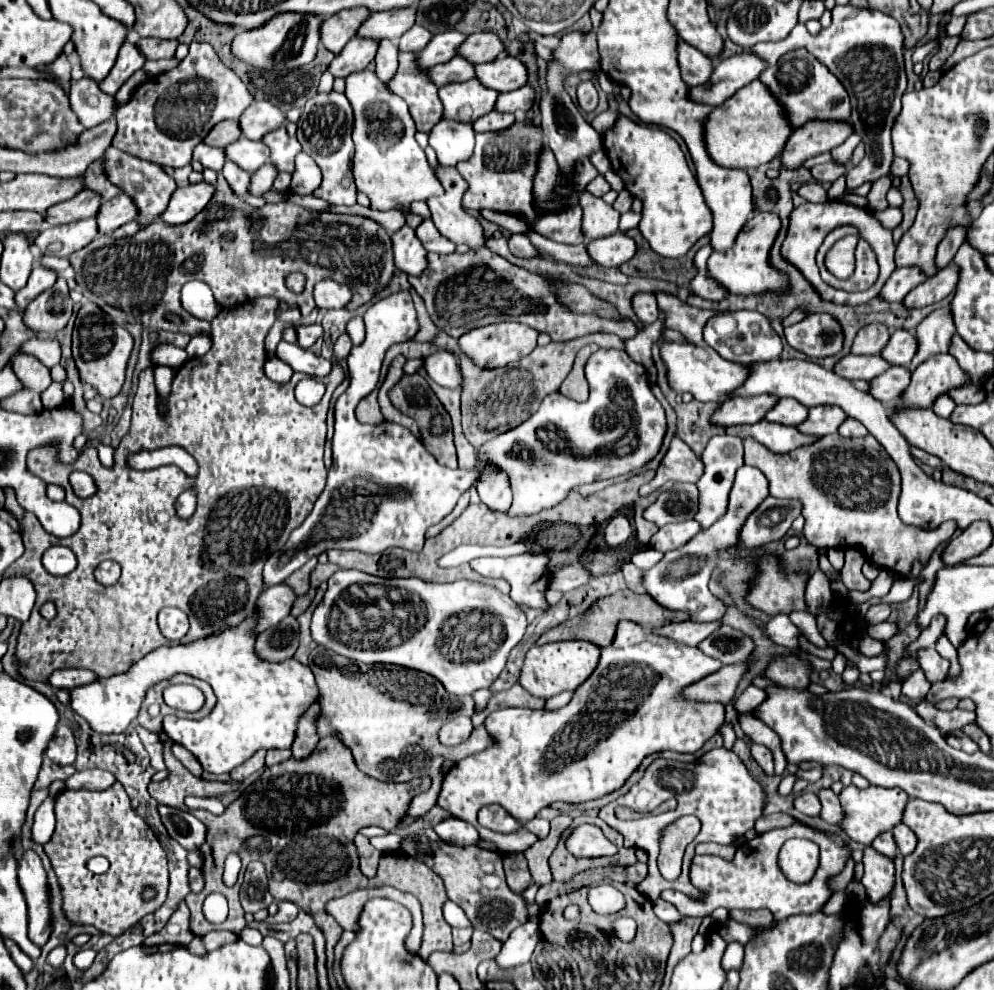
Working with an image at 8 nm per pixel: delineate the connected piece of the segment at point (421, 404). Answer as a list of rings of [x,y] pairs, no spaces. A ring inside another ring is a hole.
[[[418,373],[404,375],[402,381],[390,391],[390,399],[396,409],[400,409],[402,413],[406,413],[408,417],[412,417],[418,423],[422,437],[424,437],[424,447],[436,457],[436,461],[444,467],[456,469],[458,463],[456,463],[456,447],[452,441],[452,421],[450,421],[450,415],[446,413],[446,409],[442,407],[442,403],[438,401],[438,397],[434,395],[434,391],[430,389],[428,381]]]

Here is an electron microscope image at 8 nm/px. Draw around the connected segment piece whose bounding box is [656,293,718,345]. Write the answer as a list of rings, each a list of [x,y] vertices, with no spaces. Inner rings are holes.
[[[656,293],[660,309],[666,313],[666,327],[676,329],[682,333],[686,343],[692,345],[704,345],[702,329],[708,321],[708,317],[714,317],[716,309],[698,309],[690,307],[688,303],[682,303],[678,297],[668,293]]]

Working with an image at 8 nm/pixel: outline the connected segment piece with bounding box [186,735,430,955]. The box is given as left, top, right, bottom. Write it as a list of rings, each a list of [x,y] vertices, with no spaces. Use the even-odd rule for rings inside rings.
[[[330,735],[320,739],[310,757],[304,757],[302,761],[292,757],[264,769],[260,779],[252,783],[252,791],[242,793],[224,815],[216,817],[204,809],[194,809],[192,813],[206,823],[208,837],[200,849],[204,859],[202,871],[206,887],[202,893],[190,893],[186,897],[192,933],[202,937],[210,931],[224,929],[240,935],[240,931],[246,927],[246,923],[238,923],[238,883],[234,887],[226,887],[222,883],[222,865],[226,855],[230,851],[238,851],[244,865],[248,865],[252,859],[266,863],[274,899],[292,901],[304,913],[312,915],[316,925],[324,931],[326,951],[332,955],[344,929],[334,921],[332,915],[326,913],[324,905],[332,897],[362,889],[366,883],[370,883],[370,879],[362,875],[358,859],[352,859],[352,855],[350,859],[344,859],[344,853],[354,851],[354,837],[362,827],[382,825],[394,829],[406,815],[414,795],[426,791],[428,787],[430,777],[408,783],[384,783],[360,773],[360,769],[356,769],[352,751],[346,749],[340,737]],[[214,891],[222,893],[230,905],[230,915],[220,925],[206,921],[202,913],[206,895]]]

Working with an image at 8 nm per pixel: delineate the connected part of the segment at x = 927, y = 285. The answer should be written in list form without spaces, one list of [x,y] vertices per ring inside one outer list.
[[[950,263],[948,267],[940,269],[934,277],[928,277],[924,283],[912,289],[902,303],[910,309],[926,307],[946,299],[956,289],[956,285],[958,285],[958,267],[956,263]]]

